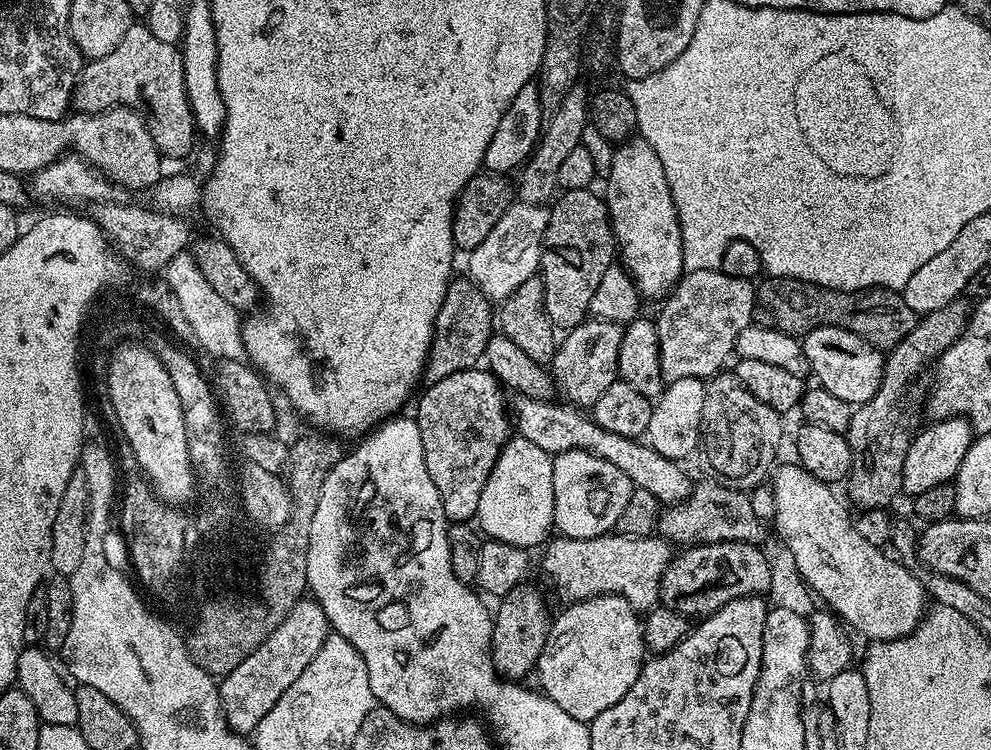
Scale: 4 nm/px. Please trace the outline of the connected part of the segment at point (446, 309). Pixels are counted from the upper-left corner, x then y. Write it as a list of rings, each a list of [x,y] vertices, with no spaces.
[[[453,279],[439,308],[438,318],[435,319],[435,334],[428,351],[428,363],[424,366],[425,381],[450,378],[450,374],[477,367],[481,363],[489,338],[494,332],[493,321],[491,324],[487,320],[490,314],[487,306],[489,307],[485,299],[466,280]]]

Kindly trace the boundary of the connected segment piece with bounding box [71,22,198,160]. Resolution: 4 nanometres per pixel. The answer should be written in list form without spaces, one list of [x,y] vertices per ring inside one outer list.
[[[133,22],[130,30],[122,34],[122,42],[118,42],[118,46],[110,50],[110,54],[97,60],[88,60],[72,91],[71,107],[76,112],[101,112],[107,108],[121,106],[137,109],[144,114],[152,112],[150,127],[161,157],[173,156],[174,159],[180,160],[191,154],[192,147],[195,146],[196,140],[198,141],[198,133],[184,85],[184,53],[177,45],[154,38],[154,34],[150,34],[147,23],[144,22]]]

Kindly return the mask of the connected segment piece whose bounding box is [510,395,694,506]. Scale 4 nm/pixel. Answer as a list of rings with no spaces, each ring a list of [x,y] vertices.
[[[517,395],[515,399],[516,401],[511,401],[510,404],[515,431],[534,442],[534,446],[542,446],[542,450],[549,454],[582,450],[608,462],[614,462],[614,466],[618,466],[618,470],[622,470],[622,474],[630,478],[633,488],[650,490],[650,494],[654,494],[654,498],[658,498],[664,506],[680,504],[692,492],[694,480],[680,469],[681,465],[658,454],[658,450],[651,448],[648,443],[639,439],[631,440],[620,434],[610,434],[608,430],[602,430],[595,420],[583,411],[564,402],[556,404],[557,402],[552,400],[535,400],[521,395]]]

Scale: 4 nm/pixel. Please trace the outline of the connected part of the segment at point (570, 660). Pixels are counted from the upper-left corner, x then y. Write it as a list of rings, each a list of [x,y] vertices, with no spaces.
[[[589,596],[586,600],[578,600],[567,605],[568,608],[560,617],[551,621],[546,646],[542,646],[542,654],[538,658],[534,672],[540,675],[539,687],[545,696],[550,697],[570,718],[590,722],[602,714],[602,710],[610,710],[618,698],[634,686],[638,674],[644,668],[646,645],[641,617],[636,609],[621,596]]]

